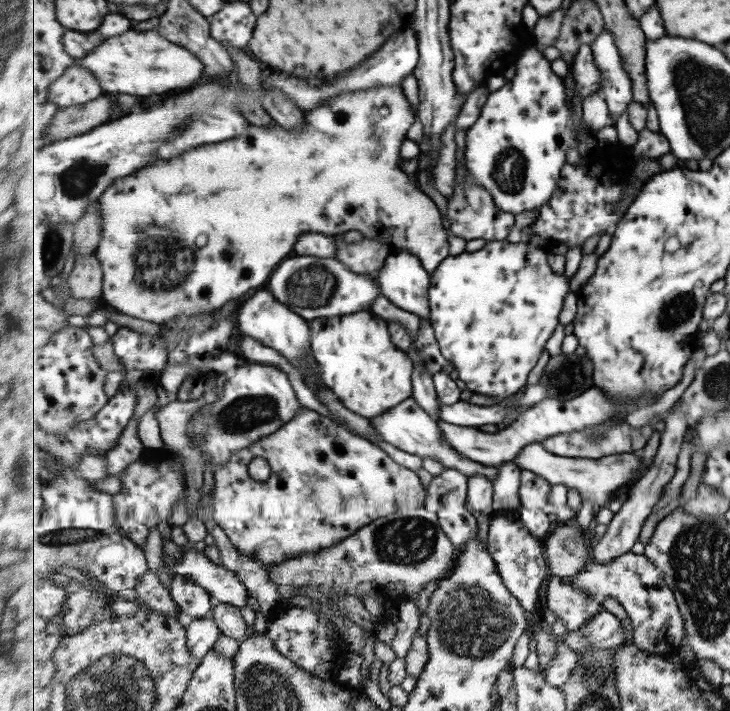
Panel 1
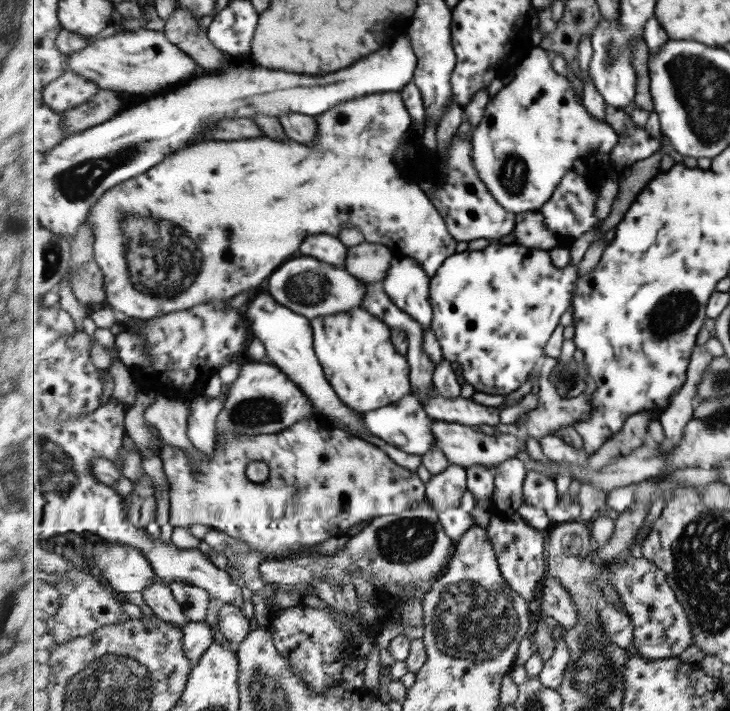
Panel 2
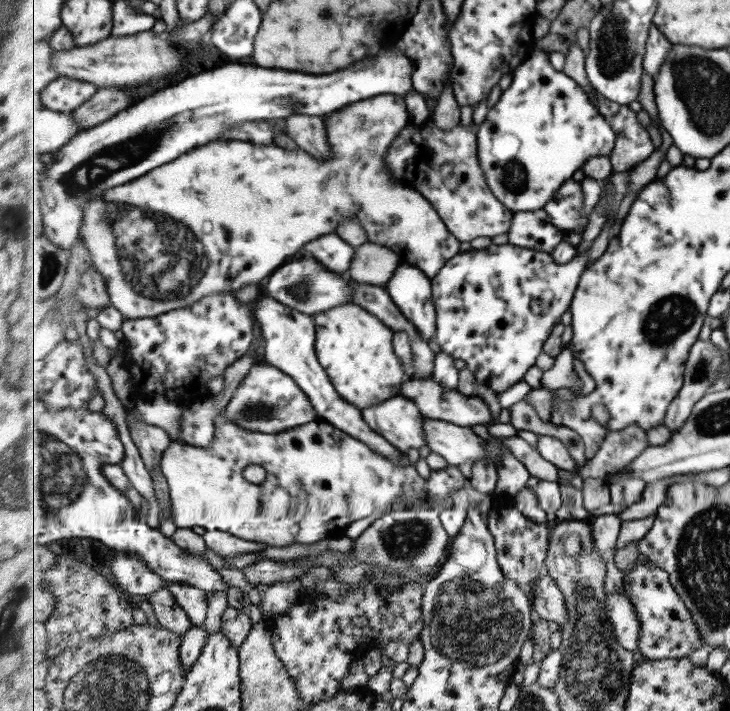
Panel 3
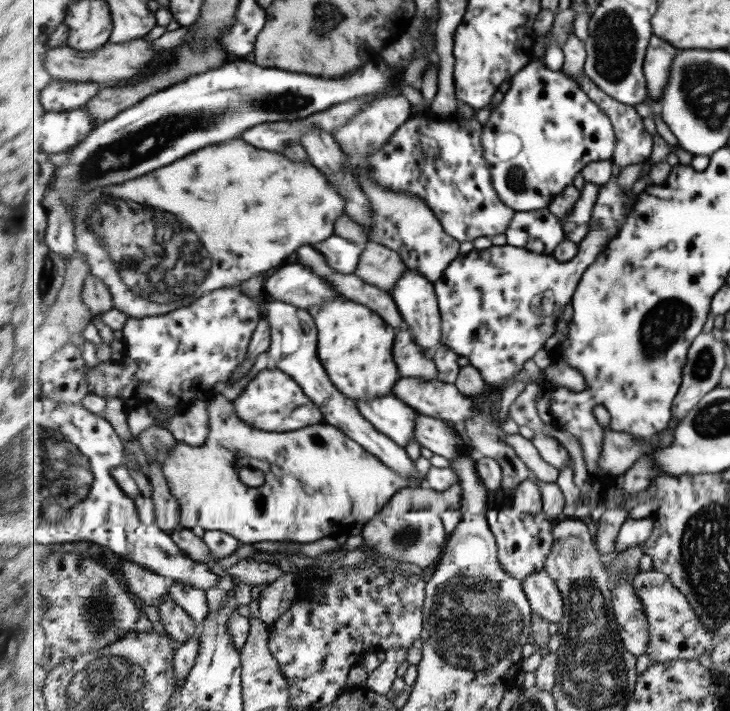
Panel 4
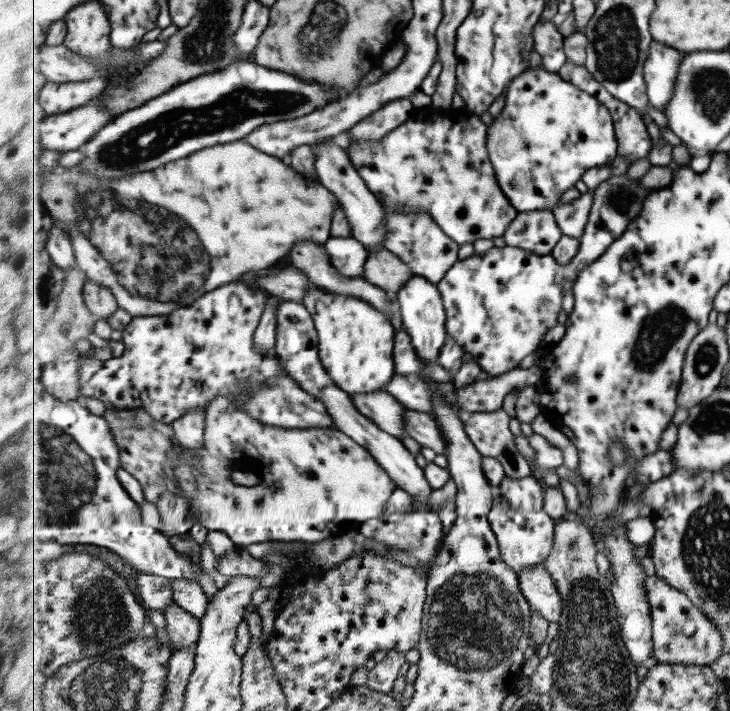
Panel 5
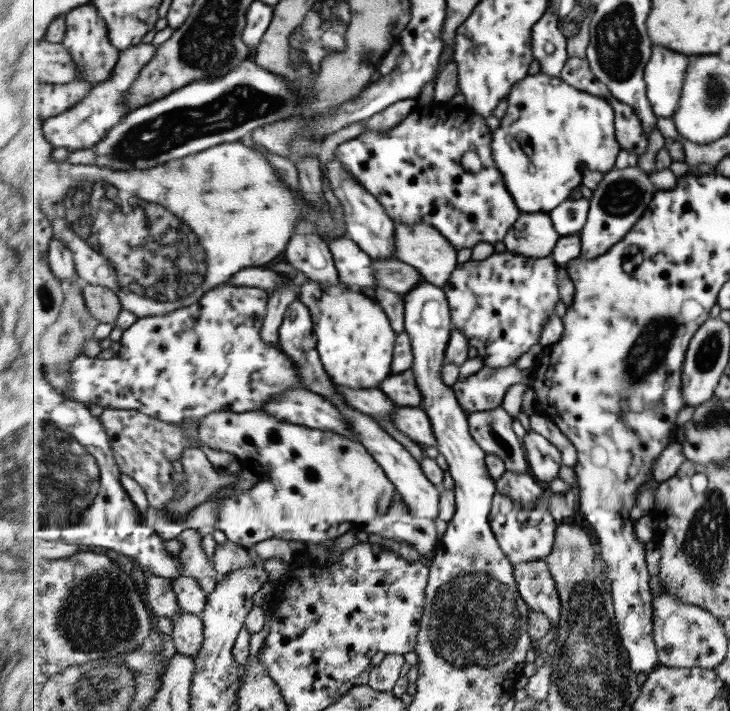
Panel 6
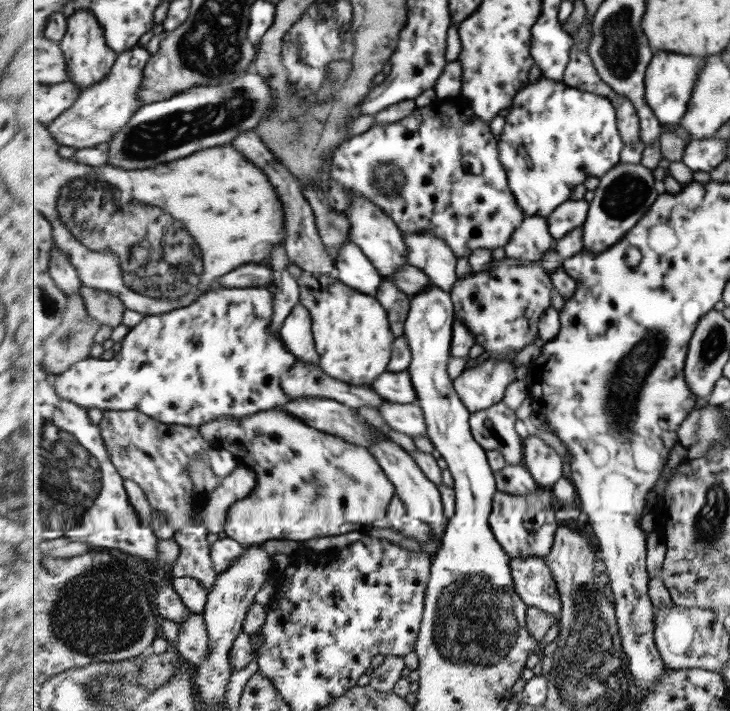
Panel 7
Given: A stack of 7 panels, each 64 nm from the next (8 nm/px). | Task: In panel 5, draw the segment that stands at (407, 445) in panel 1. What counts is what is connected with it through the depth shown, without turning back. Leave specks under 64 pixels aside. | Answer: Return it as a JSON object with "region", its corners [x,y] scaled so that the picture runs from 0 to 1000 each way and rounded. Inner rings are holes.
{"region":[[[527,549],[481,557],[492,579],[507,586],[525,606],[544,617],[558,613],[555,602],[559,574],[534,551]]]}

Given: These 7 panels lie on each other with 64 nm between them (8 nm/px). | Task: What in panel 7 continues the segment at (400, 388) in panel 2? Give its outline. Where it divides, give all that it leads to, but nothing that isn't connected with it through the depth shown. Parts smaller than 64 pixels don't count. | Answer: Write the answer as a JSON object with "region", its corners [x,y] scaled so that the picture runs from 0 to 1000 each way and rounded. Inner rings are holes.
{"region":[[[414,381],[410,394],[411,425],[425,435],[429,444],[433,489],[438,498],[438,515],[451,527],[486,543],[508,544],[526,523],[532,522],[540,495],[542,473],[536,461],[534,440],[516,416],[496,412],[473,399],[462,387]]]}

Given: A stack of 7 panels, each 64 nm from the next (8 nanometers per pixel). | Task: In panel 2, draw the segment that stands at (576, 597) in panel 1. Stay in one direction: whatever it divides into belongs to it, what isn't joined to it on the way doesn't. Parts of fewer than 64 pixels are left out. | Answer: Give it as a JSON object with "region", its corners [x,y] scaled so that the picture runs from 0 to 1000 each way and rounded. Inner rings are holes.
{"region":[[[749,810],[741,834],[741,868],[755,866],[766,875],[771,886],[789,883],[792,869],[795,869],[793,854],[768,817],[764,813]]]}

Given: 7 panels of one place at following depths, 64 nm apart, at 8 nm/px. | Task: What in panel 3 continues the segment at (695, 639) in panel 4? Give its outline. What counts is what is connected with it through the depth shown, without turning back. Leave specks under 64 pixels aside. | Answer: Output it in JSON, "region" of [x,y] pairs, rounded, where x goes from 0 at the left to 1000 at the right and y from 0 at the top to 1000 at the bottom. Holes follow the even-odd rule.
{"region":[[[873,789],[866,802],[855,807],[851,828],[867,844],[874,869],[879,873],[879,897],[874,913],[884,925],[932,927],[967,906],[958,892],[956,878],[947,866],[948,861],[944,861],[938,845],[922,827],[918,807],[911,802],[890,790]]]}

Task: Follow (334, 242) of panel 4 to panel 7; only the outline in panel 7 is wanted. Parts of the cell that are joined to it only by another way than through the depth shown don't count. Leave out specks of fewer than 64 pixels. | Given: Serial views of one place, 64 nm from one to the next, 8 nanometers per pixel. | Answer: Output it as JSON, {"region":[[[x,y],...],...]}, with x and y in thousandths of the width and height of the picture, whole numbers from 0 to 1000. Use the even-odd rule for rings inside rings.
{"region":[[[474,340],[466,349],[459,367],[464,392],[496,412],[515,416],[527,390],[490,343]]]}

